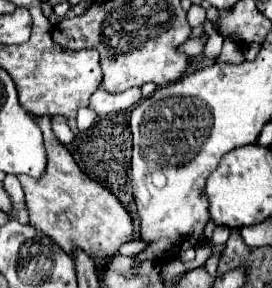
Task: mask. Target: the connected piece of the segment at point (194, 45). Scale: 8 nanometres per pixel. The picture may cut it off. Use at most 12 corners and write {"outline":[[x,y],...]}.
{"outline":[[194,37],[180,51],[198,57],[202,55],[206,39]]}

